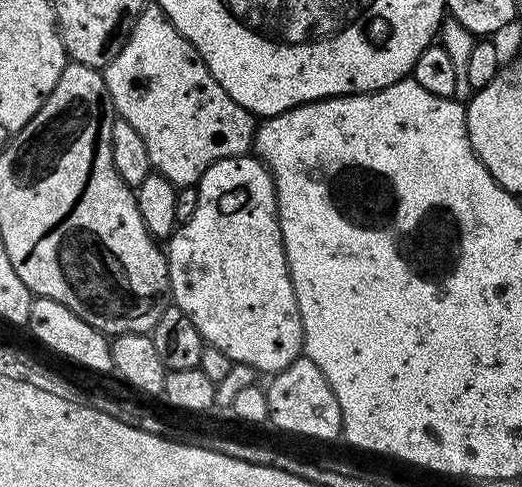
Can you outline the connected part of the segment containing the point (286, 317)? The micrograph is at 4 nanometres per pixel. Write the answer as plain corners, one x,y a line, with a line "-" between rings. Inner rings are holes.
253,154
233,155
227,159
216,161
202,174
197,181
198,200
196,201
196,213
188,222
181,224
168,240
165,248
166,264
170,274
169,294
172,296
173,306
178,307
196,325
198,332
202,334
203,340
211,347
218,347
224,353
228,353
230,360
236,363
247,363
252,365
259,373
277,373
283,371
293,359
303,354
304,344
302,342
302,322
300,321
300,309
296,305
296,293
292,289
292,281
288,273
288,261
282,244
280,233
280,221
278,220
278,198
274,188
274,178
270,176
270,168
261,159

